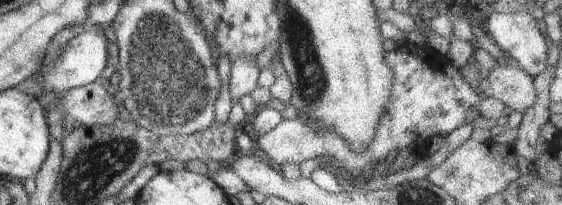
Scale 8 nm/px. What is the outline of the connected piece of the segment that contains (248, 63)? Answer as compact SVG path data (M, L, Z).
M236 57L236 61L231 63L231 68L228 85L232 103L236 104L242 96L248 95L257 87L261 71L256 61L252 61L252 57Z

